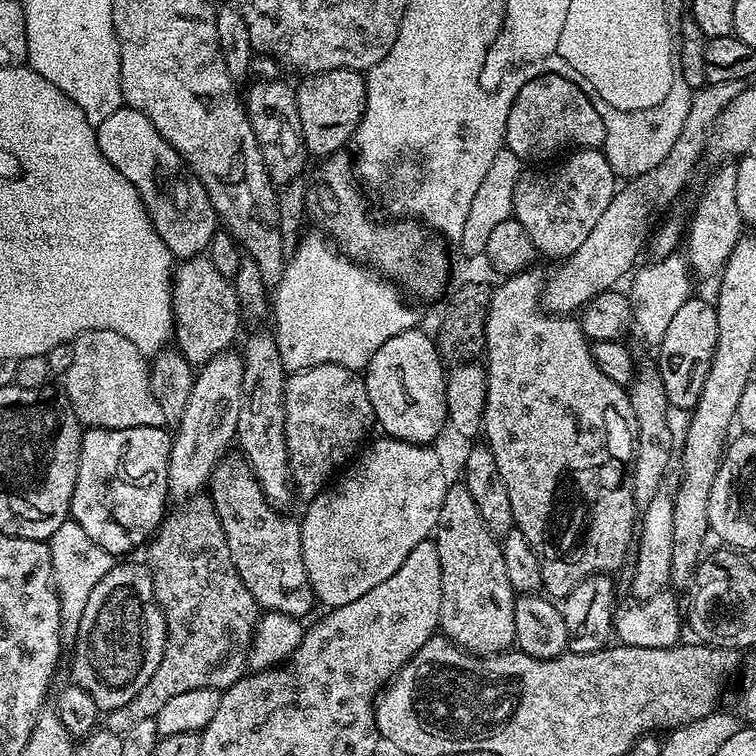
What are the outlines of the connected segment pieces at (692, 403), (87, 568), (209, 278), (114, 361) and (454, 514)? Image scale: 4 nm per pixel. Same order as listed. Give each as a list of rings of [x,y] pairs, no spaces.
[[[691,296],[668,323],[664,338],[657,347],[658,361],[656,367],[660,372],[663,389],[669,405],[673,409],[691,411],[696,407],[705,385],[706,374],[712,364],[713,352],[717,346],[718,320],[715,305],[708,301]]]
[[[71,518],[62,522],[58,530],[54,530],[52,537],[46,541],[50,550],[50,562],[52,563],[52,577],[56,583],[56,593],[60,603],[60,643],[64,646],[72,646],[76,642],[78,626],[82,622],[82,610],[86,610],[86,602],[90,594],[102,578],[106,578],[108,571],[118,562],[112,553],[102,550],[82,526]]]
[[[207,255],[183,261],[170,280],[172,286],[172,327],[175,347],[193,366],[203,366],[210,358],[233,347],[242,317],[232,281],[214,267]]]
[[[90,330],[77,336],[71,341],[71,345],[74,350],[74,362],[70,362],[70,370],[66,370],[62,377],[62,391],[68,396],[70,406],[81,425],[110,430],[126,430],[134,426],[165,427],[162,406],[158,406],[158,398],[154,398],[154,390],[150,390],[149,357],[143,356],[138,346],[130,342],[130,338],[114,330]]]
[[[463,482],[449,483],[446,498],[442,498],[442,514],[438,514],[434,539],[442,570],[439,631],[473,656],[498,656],[509,651],[516,642],[514,606],[518,596],[506,578],[506,562],[501,541],[492,535],[486,522],[482,522],[482,514],[478,514],[478,502],[470,498],[470,490]]]

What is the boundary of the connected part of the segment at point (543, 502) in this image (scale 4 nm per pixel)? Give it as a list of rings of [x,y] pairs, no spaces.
[[[536,266],[526,268],[523,272],[501,279],[500,285],[492,288],[488,317],[484,323],[482,360],[486,365],[488,381],[486,382],[482,436],[489,450],[494,454],[494,462],[498,462],[498,474],[502,474],[502,482],[506,482],[506,494],[510,497],[510,510],[514,510],[515,531],[524,535],[526,542],[530,542],[530,546],[540,557],[540,582],[543,591],[549,597],[563,598],[588,576],[615,573],[615,568],[623,566],[624,555],[627,554],[628,547],[630,547],[629,552],[633,547],[634,533],[638,528],[638,505],[632,489],[632,463],[636,460],[634,431],[636,420],[626,388],[618,382],[611,381],[595,365],[592,357],[592,344],[580,328],[579,319],[569,318],[567,315],[551,315],[542,307],[546,276],[543,276],[538,268]]]

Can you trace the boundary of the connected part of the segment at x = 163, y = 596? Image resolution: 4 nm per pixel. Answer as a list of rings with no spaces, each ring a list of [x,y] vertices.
[[[211,495],[192,496],[177,508],[180,509],[173,516],[171,513],[156,529],[146,548],[146,563],[152,575],[154,598],[166,618],[168,631],[166,646],[162,650],[162,662],[158,662],[158,670],[154,670],[150,682],[146,682],[146,686],[142,686],[142,690],[138,690],[138,694],[126,702],[126,706],[111,709],[103,717],[103,727],[119,736],[131,730],[137,722],[155,720],[158,710],[162,710],[162,706],[166,706],[174,694],[186,694],[186,690],[199,688],[223,690],[238,682],[246,672],[248,650],[258,619],[257,602],[250,590],[246,590],[234,566],[234,558],[230,554],[230,546],[226,546],[226,534],[222,530],[222,522],[212,504]]]

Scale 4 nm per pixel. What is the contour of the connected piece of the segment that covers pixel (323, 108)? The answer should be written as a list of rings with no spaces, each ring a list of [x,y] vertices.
[[[339,68],[338,70],[309,73],[297,85],[296,101],[298,102],[299,121],[302,122],[302,132],[305,151],[316,158],[327,158],[339,153],[344,143],[353,139],[356,128],[361,122],[366,104],[366,78],[357,69]]]

